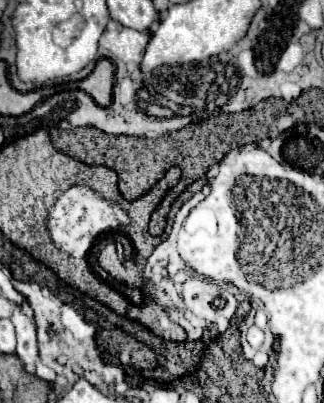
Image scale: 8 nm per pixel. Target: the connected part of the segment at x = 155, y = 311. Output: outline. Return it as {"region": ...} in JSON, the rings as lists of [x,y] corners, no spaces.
{"region":[[[152,299],[145,304],[145,317],[138,317],[138,321],[167,341],[183,342],[187,339],[186,331],[172,321],[168,313]]]}

